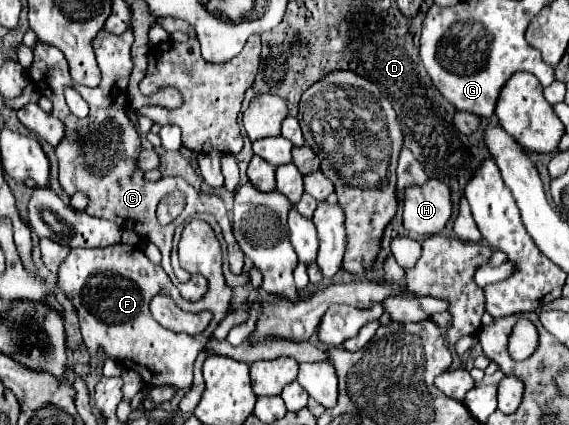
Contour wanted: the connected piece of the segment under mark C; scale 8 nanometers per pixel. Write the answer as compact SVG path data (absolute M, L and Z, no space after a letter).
M127 29L121 35L113 35L113 33L101 30L93 39L92 47L95 55L97 55L97 65L99 65L103 77L95 89L85 87L85 85L75 85L75 89L81 93L81 97L89 103L89 115L85 119L71 115L71 111L65 103L65 97L63 97L63 87L71 85L69 65L67 65L63 51L53 47L53 45L41 43L41 41L35 43L33 63L29 67L29 75L35 83L35 87L39 89L39 93L43 93L51 99L51 103L53 103L51 113L59 121L63 121L63 125L65 125L65 137L55 147L55 153L59 159L59 183L67 195L81 191L89 197L89 205L87 205L85 213L89 213L91 217L117 221L119 225L121 223L145 225L147 241L155 243L159 247L159 251L163 255L161 267L165 269L165 273L171 277L171 281L177 287L179 287L179 281L171 269L171 259L169 259L175 223L171 227L157 227L155 209L157 209L159 201L169 191L175 191L175 189L193 191L193 215L195 213L215 215L217 223L221 225L223 237L227 241L229 267L231 267L231 271L235 271L235 275L239 275L243 271L243 253L237 247L237 241L233 237L229 213L227 213L223 201L217 195L207 195L203 191L197 191L185 179L161 179L157 183L145 181L143 171L137 167L137 155L141 151L141 139L139 139L137 129L135 129L135 125L127 113L127 81L129 81L129 75L133 69L131 55L129 55L131 43L133 43L133 31L131 29Z

